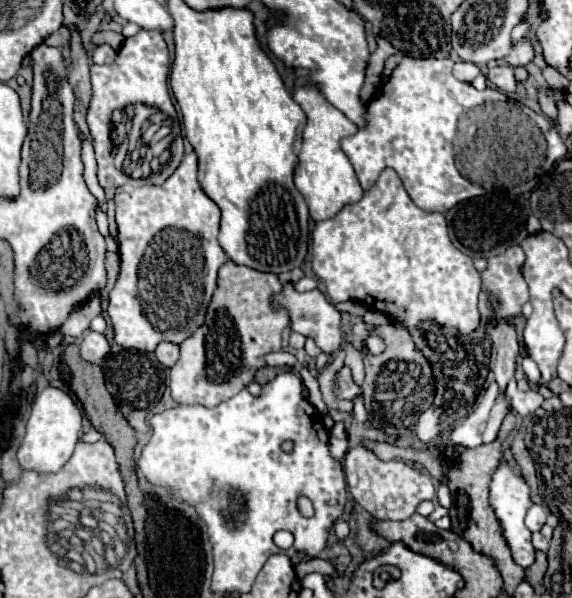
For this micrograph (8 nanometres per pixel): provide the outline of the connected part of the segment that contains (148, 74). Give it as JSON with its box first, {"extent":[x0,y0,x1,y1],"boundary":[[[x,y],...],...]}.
{"extent":[87,30,177,190],"boundary":[[[141,30],[139,34],[125,38],[113,64],[103,64],[103,66],[91,64],[93,100],[91,100],[91,108],[87,112],[87,124],[93,134],[93,146],[95,146],[97,166],[99,166],[99,170],[97,170],[99,184],[105,190],[119,188],[123,184],[131,184],[131,186],[135,184],[135,180],[129,180],[129,176],[125,176],[123,172],[117,172],[117,168],[113,166],[113,156],[111,156],[113,142],[109,138],[111,112],[119,110],[123,106],[129,106],[129,104],[147,104],[147,106],[159,108],[167,116],[177,116],[171,96],[169,96],[169,88],[167,88],[169,66],[171,66],[171,60],[169,60],[167,44],[159,30]]]}

